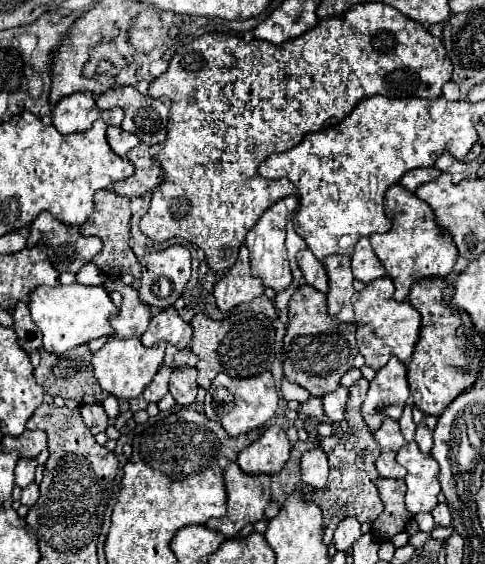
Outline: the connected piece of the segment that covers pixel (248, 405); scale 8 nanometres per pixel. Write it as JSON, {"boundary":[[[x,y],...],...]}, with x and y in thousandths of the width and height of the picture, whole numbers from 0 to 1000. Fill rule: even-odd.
{"boundary":[[[540,660],[520,670],[474,670],[466,663],[449,663],[425,695],[421,706],[421,734],[433,745],[445,745],[462,755],[462,762],[487,777],[503,766],[536,759],[553,741],[561,741],[573,727],[577,699],[565,684],[561,660]]]}

